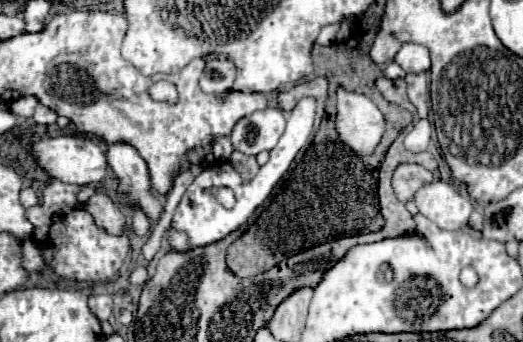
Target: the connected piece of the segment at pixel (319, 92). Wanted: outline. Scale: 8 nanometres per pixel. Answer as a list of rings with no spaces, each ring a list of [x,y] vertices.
[[[314,78],[312,82],[302,82],[302,84],[294,86],[290,92],[286,92],[284,94],[284,106],[282,106],[282,92],[280,92],[278,100],[280,100],[280,108],[292,110],[292,106],[304,96],[312,96],[318,106],[324,106],[326,94],[328,94],[328,80],[326,78]]]

